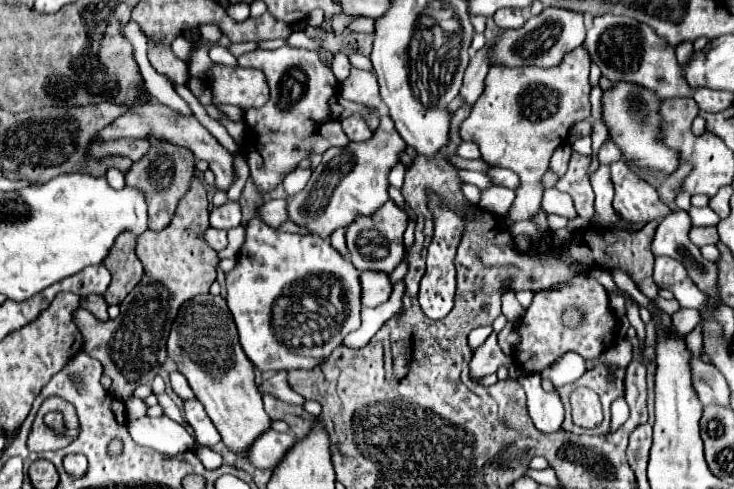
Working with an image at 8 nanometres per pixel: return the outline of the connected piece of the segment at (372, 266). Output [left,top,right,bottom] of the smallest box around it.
[346,201,408,273]

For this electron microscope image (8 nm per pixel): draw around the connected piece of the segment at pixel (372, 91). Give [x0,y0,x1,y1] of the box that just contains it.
[340,69,382,107]

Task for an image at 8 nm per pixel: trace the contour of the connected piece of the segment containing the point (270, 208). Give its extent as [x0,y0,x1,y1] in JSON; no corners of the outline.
[260,201,288,229]

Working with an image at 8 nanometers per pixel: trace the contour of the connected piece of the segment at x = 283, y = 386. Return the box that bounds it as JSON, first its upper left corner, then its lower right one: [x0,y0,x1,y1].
[258,371,306,405]

